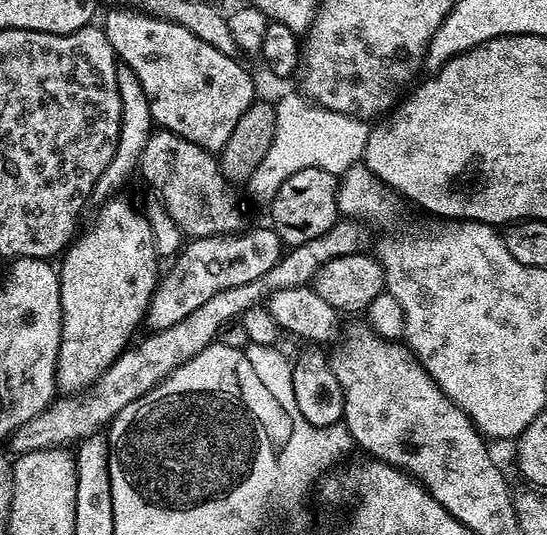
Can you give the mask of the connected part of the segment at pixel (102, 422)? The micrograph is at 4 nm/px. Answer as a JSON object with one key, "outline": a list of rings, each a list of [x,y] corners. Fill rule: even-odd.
{"outline":[[[342,217],[337,220],[332,228],[327,231],[326,235],[316,237],[315,240],[306,241],[304,244],[295,246],[293,249],[287,250],[276,265],[272,266],[263,276],[257,277],[248,284],[236,285],[235,288],[224,289],[223,292],[216,293],[214,297],[210,297],[204,305],[200,305],[198,309],[189,313],[188,317],[180,321],[179,324],[172,325],[163,331],[151,334],[151,339],[140,344],[131,346],[122,352],[122,355],[113,363],[112,366],[97,380],[97,382],[89,388],[87,392],[77,395],[65,396],[57,398],[41,415],[37,415],[32,421],[27,423],[26,432],[21,434],[23,439],[23,448],[29,451],[46,450],[49,447],[70,447],[72,443],[76,443],[82,439],[86,439],[98,431],[102,430],[112,419],[116,418],[126,406],[137,404],[139,401],[147,398],[164,380],[169,379],[170,375],[185,366],[186,363],[192,361],[194,357],[201,354],[206,347],[215,342],[221,336],[224,328],[235,322],[245,311],[265,304],[272,293],[276,293],[280,289],[292,289],[293,287],[305,287],[315,278],[318,270],[326,265],[328,261],[333,261],[336,257],[345,257],[348,254],[356,254],[365,252],[370,243],[371,228],[367,226],[363,220],[353,217]]]}

